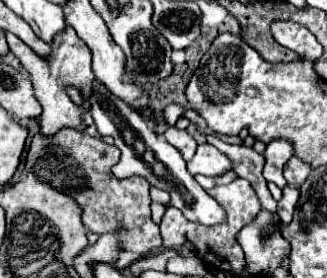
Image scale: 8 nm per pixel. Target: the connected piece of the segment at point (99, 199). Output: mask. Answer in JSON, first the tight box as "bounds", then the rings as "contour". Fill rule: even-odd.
{"bounds":[24,127,162,253],"contour":[[[64,127],[56,135],[42,135],[38,131],[28,147],[24,175],[34,173],[42,183],[48,183],[72,197],[82,209],[82,223],[88,231],[98,235],[116,233],[122,247],[132,253],[156,253],[162,247],[162,237],[158,225],[150,219],[150,185],[144,179],[116,179],[110,169],[118,159],[120,151],[114,145],[106,145],[76,129]]]}

